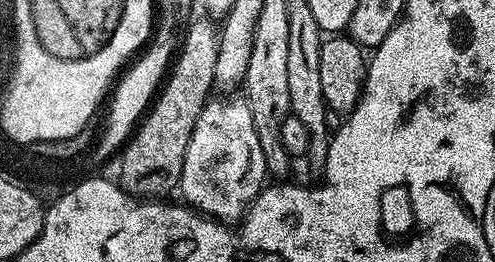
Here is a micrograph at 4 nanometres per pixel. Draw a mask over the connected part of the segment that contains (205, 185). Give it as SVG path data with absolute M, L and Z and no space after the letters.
M240 98L230 104L206 103L197 120L187 146L179 191L191 208L206 217L221 222L242 219L264 185L265 154L260 149L252 114L248 103Z

